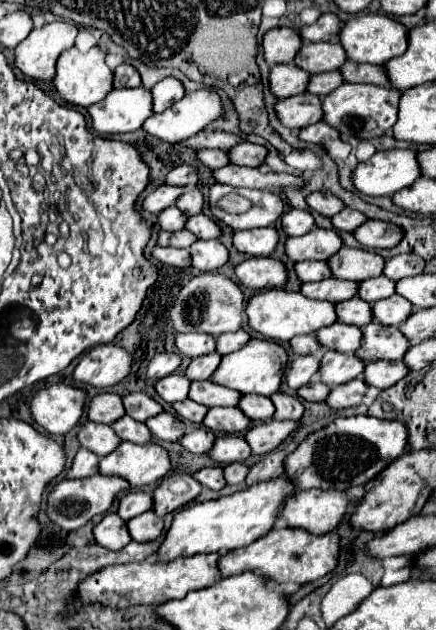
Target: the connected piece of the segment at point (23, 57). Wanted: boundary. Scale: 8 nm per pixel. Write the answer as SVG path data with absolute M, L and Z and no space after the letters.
M54 21L40 29L32 29L16 47L16 67L32 79L50 81L58 55L74 45L76 35L78 27L66 21Z

